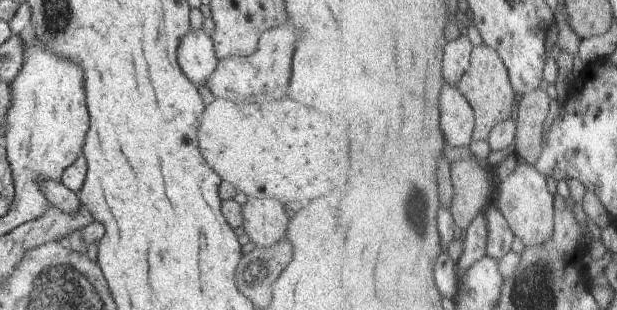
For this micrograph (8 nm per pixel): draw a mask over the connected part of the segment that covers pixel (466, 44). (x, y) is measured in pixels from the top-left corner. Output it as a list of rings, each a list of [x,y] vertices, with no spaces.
[[[469,36],[450,41],[445,57],[445,76],[449,85],[459,88],[463,77],[469,72],[476,49]]]

